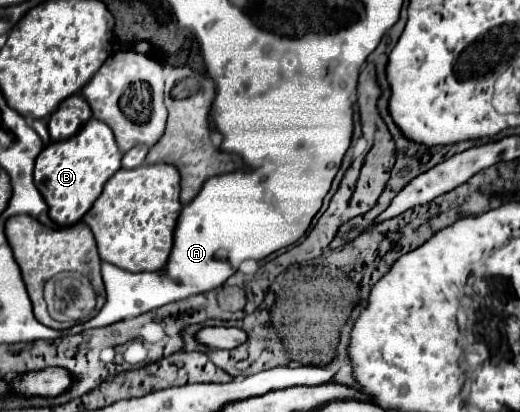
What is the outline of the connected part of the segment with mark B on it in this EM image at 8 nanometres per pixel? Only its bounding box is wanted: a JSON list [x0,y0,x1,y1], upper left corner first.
[33,118,123,226]

